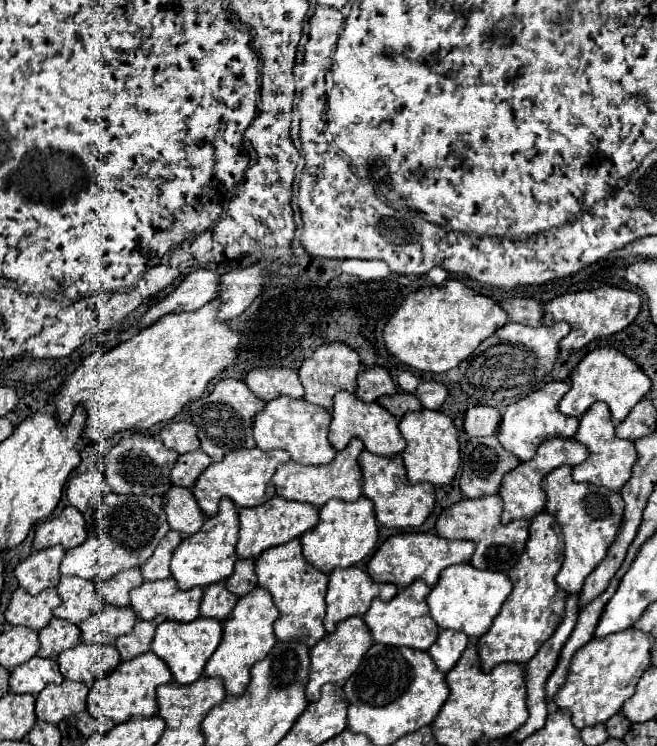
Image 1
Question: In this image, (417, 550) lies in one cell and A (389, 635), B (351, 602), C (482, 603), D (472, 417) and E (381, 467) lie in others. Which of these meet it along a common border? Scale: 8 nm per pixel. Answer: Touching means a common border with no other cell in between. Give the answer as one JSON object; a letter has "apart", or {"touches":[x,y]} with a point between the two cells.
{"A":{"touches":[414,582]},"B":{"touches":[379,582]},"C":{"touches":[448,566]},"D":"apart","E":{"touches":[408,530]}}

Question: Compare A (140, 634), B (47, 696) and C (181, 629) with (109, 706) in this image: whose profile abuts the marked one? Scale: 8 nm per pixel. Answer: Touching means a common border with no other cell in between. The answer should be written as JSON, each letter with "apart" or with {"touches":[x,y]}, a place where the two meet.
{"A":{"touches":[135,656]},"B":{"touches":[87,697]},"C":{"touches":[163,662]}}

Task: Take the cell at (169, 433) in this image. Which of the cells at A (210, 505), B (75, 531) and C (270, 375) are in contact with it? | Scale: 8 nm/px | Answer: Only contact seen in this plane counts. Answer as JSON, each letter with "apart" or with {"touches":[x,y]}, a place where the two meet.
{"A":"apart","B":"apart","C":"apart"}

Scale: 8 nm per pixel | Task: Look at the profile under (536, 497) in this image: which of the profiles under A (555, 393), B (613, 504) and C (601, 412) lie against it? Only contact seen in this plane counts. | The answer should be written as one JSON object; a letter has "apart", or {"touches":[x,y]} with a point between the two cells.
{"A":{"touches":[543,442]},"B":{"touches":[543,478]},"C":{"touches":[584,449]}}

